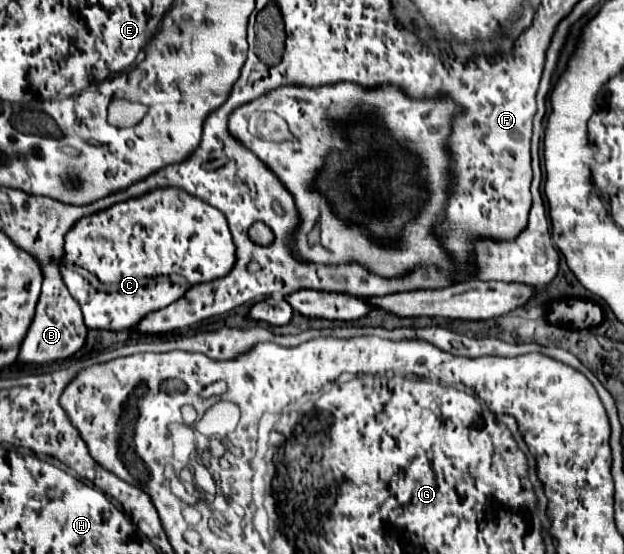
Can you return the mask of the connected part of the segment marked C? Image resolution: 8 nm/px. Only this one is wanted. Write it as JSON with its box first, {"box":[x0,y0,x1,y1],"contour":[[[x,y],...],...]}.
{"box":[60,187,237,331],"contour":[[[175,187],[155,189],[145,193],[145,197],[129,199],[103,209],[101,213],[83,217],[77,221],[75,229],[67,233],[64,251],[66,254],[60,267],[61,276],[67,278],[69,293],[81,305],[87,329],[107,331],[133,329],[145,315],[181,299],[189,287],[229,275],[237,261],[227,219],[215,207]]]}

